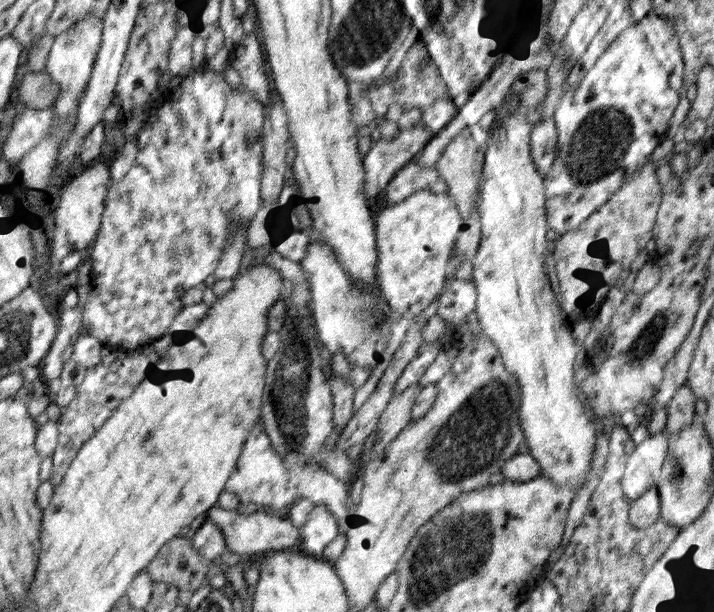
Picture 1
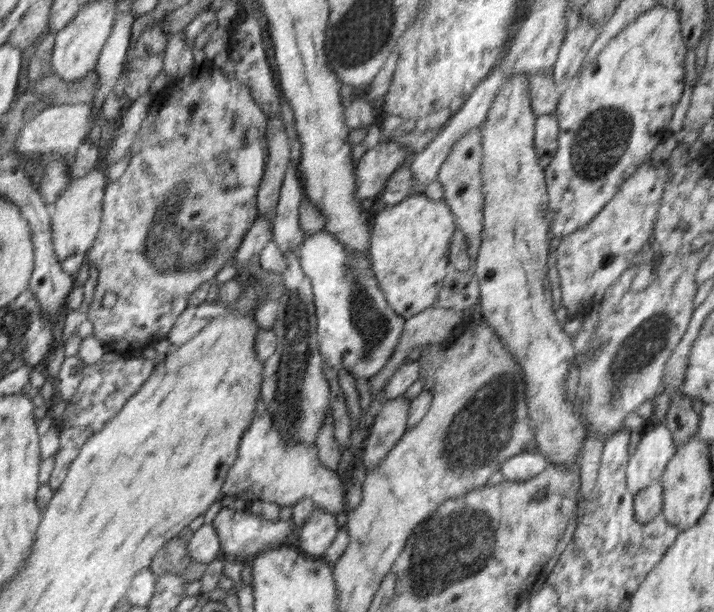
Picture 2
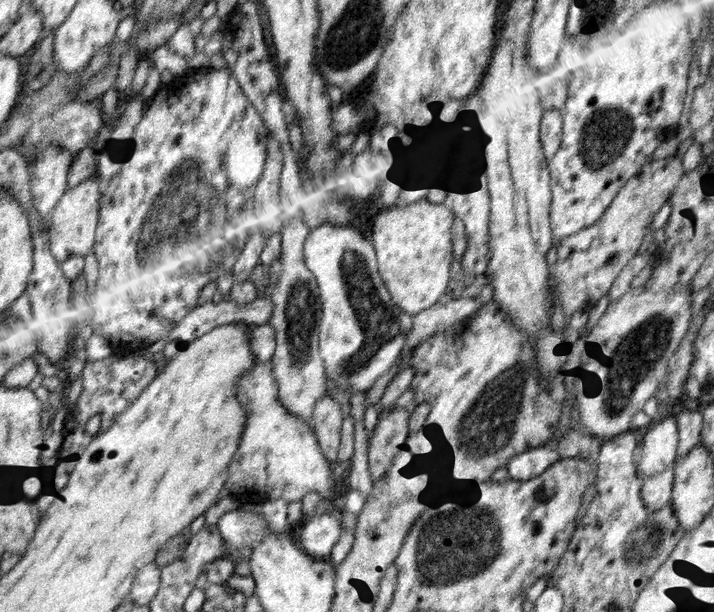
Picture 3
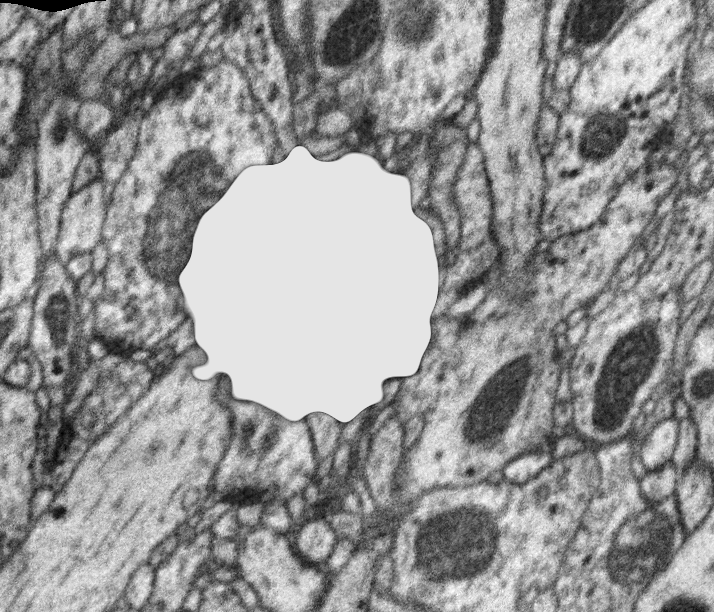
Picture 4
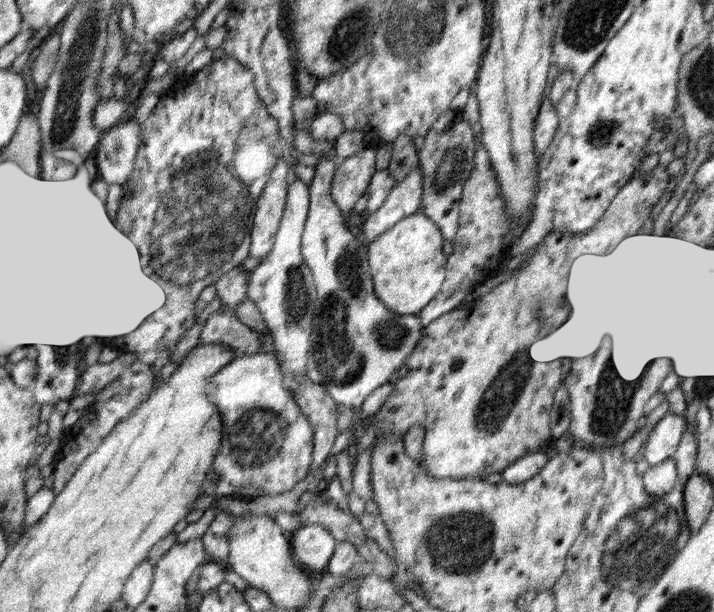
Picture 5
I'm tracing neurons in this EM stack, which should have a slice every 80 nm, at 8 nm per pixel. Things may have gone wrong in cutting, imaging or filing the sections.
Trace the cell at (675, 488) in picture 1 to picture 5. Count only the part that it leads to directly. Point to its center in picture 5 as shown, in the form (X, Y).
(699, 495)

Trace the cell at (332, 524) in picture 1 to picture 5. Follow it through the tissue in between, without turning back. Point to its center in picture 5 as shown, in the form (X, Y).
(312, 545)

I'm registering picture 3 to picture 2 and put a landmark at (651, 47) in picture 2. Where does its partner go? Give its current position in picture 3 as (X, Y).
(654, 44)

